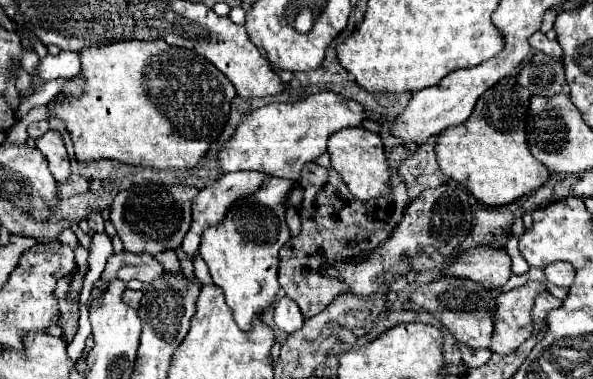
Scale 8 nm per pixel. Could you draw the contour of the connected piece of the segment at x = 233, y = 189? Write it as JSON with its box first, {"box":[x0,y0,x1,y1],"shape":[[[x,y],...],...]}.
{"box":[180,171,270,261],"shape":[[[234,171],[234,173],[222,175],[220,181],[216,181],[216,185],[210,185],[208,189],[202,189],[196,195],[196,201],[192,203],[192,227],[186,233],[186,237],[182,241],[182,247],[180,247],[186,253],[186,257],[194,261],[194,257],[198,255],[198,249],[200,249],[202,231],[208,229],[208,227],[220,225],[220,221],[224,221],[224,217],[232,209],[232,205],[236,205],[238,201],[244,201],[244,197],[250,197],[252,193],[256,193],[260,189],[260,185],[264,185],[264,181],[268,181],[268,177],[270,175],[264,173],[264,171],[250,171],[250,173]]]}

